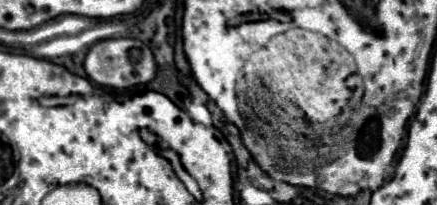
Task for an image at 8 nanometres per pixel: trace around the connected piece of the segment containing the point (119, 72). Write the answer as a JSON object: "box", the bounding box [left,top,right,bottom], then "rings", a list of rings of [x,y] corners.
{"box":[83,39,155,89],"rings":[[[105,39],[95,43],[83,63],[87,75],[91,81],[95,81],[101,87],[113,87],[113,89],[127,89],[133,85],[149,83],[155,75],[155,61],[151,49],[137,39]]]}

